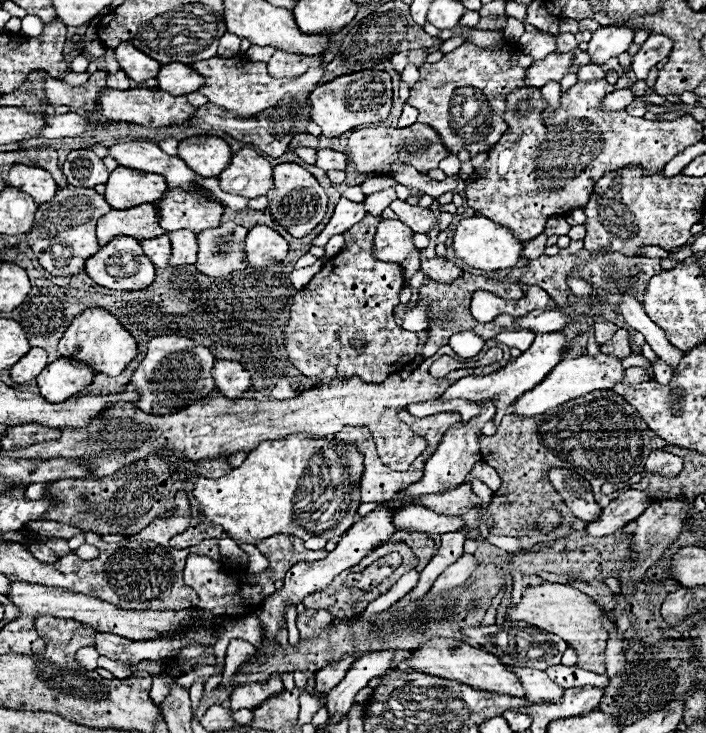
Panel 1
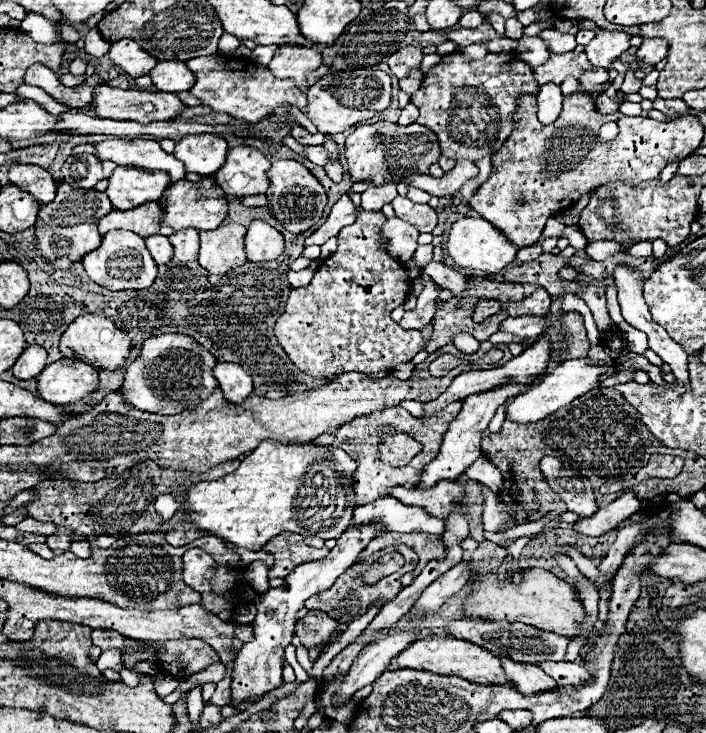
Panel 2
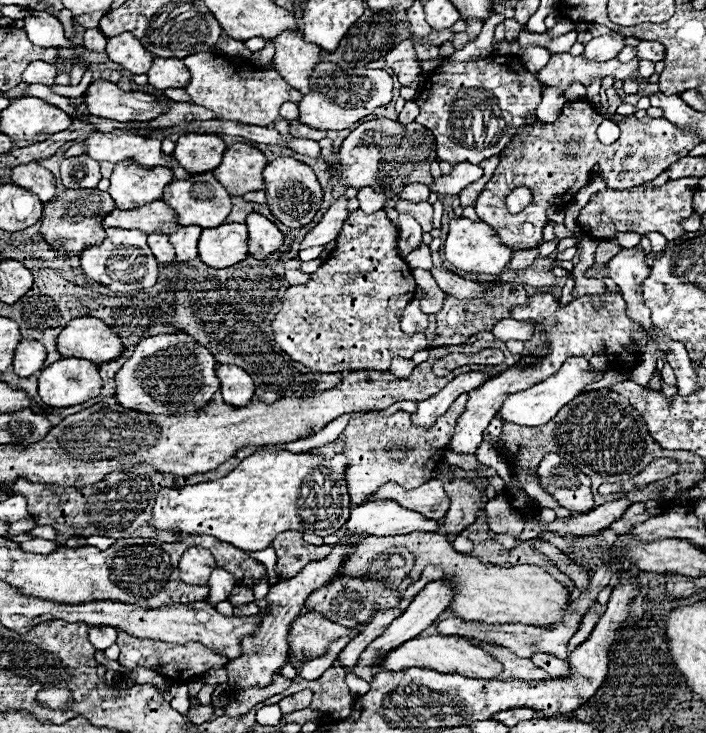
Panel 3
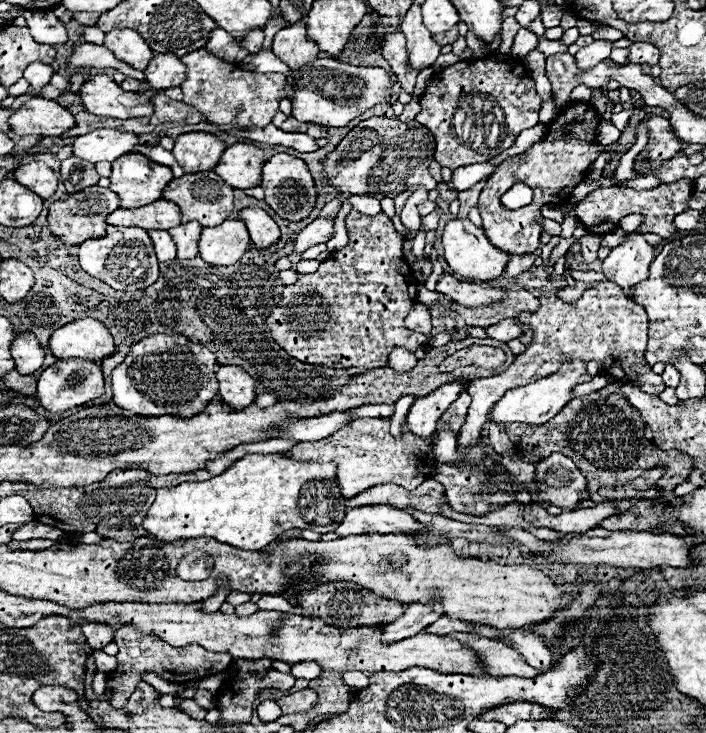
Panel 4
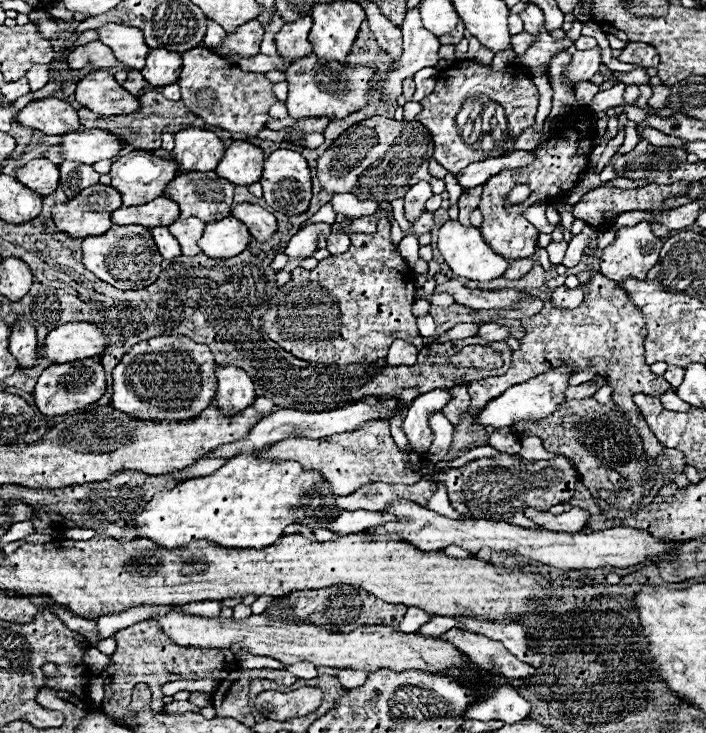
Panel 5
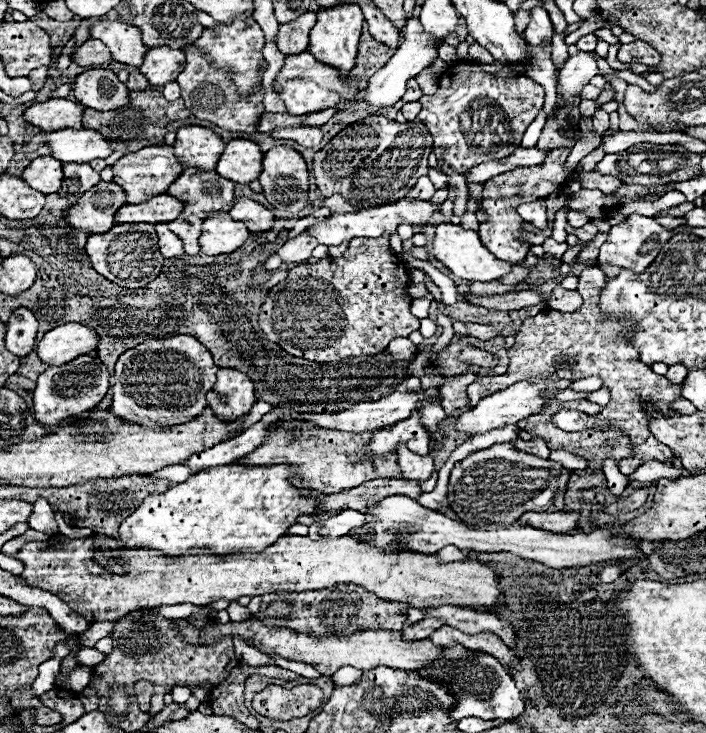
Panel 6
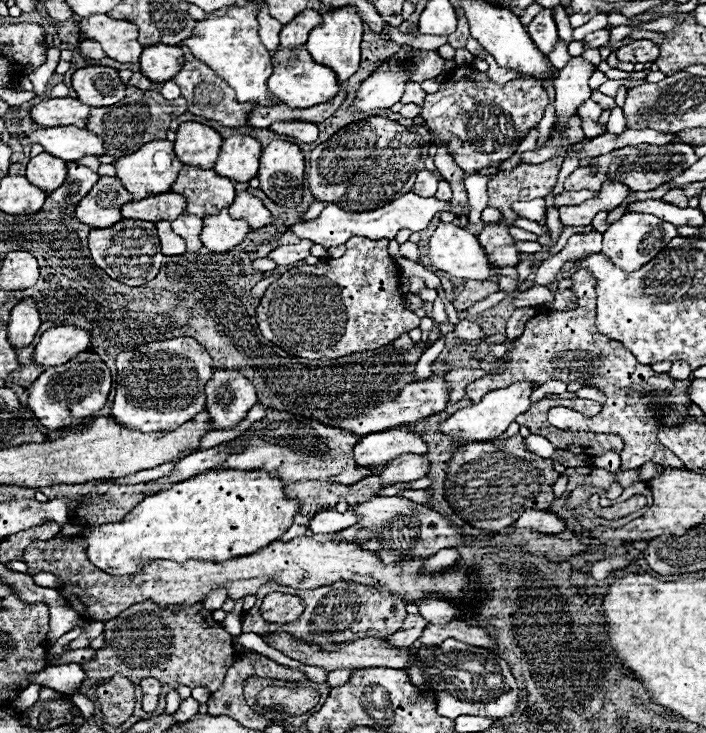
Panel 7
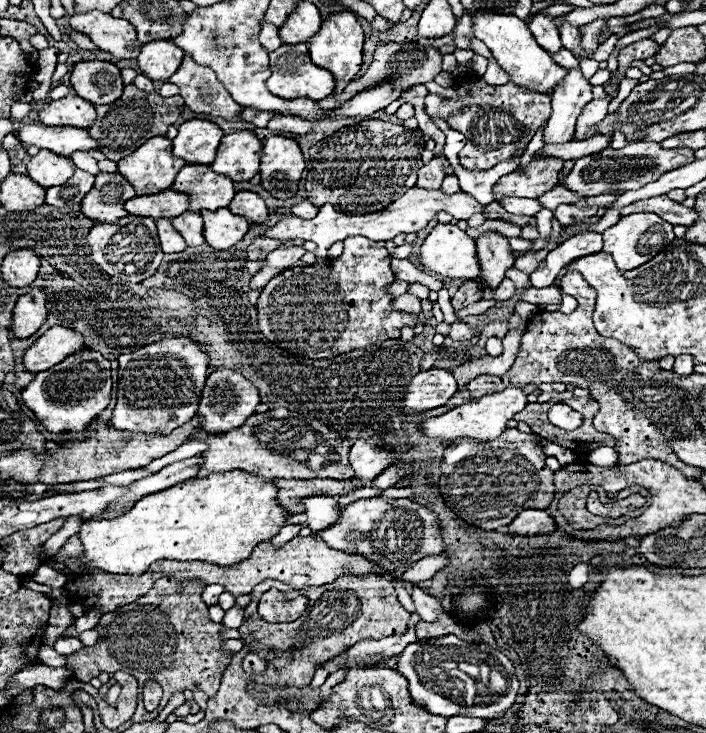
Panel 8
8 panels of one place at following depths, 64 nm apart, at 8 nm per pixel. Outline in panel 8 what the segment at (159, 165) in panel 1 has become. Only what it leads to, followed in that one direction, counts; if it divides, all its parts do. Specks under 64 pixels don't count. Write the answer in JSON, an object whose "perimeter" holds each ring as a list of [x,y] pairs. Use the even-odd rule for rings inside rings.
{"perimeter":[[[28,124],[16,132],[18,140],[28,146],[38,146],[42,150],[50,150],[64,158],[70,158],[74,152],[96,150],[98,142],[88,134],[88,130],[74,126],[42,126]]]}

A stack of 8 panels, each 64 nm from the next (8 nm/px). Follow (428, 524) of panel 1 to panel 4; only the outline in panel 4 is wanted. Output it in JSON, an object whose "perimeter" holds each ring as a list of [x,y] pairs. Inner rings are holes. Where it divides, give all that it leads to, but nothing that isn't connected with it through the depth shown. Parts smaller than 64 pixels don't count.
{"perimeter":[[[390,504],[360,506],[348,510],[344,522],[334,530],[338,536],[350,534],[402,534],[426,530],[426,524],[420,524],[412,514]]]}

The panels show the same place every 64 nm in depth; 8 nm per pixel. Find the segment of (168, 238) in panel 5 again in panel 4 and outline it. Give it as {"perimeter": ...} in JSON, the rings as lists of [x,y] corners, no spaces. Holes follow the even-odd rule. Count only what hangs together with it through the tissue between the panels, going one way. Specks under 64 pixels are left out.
{"perimeter":[[[150,230],[148,234],[150,234],[154,252],[156,252],[160,262],[168,262],[168,260],[176,258],[176,246],[174,246],[174,242],[166,230]]]}

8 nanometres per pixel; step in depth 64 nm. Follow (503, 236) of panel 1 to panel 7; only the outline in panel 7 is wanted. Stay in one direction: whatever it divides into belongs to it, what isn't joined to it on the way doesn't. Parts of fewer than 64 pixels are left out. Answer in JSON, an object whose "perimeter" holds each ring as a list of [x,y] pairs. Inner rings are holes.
{"perimeter":[[[440,222],[428,242],[428,260],[432,264],[434,270],[444,270],[454,278],[462,278],[462,280],[488,280],[492,276],[512,276],[518,278],[518,270],[514,266],[504,266],[504,268],[496,268],[492,266],[490,258],[486,256],[484,248],[480,246],[478,238],[474,234],[470,234],[468,230],[456,226],[456,224],[446,224]]]}

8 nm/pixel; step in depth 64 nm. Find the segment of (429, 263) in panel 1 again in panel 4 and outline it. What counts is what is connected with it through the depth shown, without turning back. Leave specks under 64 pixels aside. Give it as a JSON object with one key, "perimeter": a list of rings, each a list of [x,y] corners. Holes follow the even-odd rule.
{"perimeter":[[[442,274],[436,284],[436,292],[446,294],[450,300],[460,302],[468,308],[474,306],[490,306],[492,302],[498,302],[504,298],[504,292],[500,288],[490,288],[474,282],[460,282],[452,274]]]}

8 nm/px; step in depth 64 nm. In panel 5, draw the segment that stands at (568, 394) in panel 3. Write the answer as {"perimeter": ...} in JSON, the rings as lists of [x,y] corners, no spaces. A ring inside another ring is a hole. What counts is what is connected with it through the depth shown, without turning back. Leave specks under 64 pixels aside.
{"perimeter":[[[562,368],[562,370],[552,370],[546,374],[540,374],[536,378],[532,378],[530,382],[522,382],[518,386],[510,386],[504,394],[500,394],[498,398],[490,400],[486,404],[486,408],[476,416],[476,424],[480,426],[492,426],[492,428],[504,428],[504,426],[512,426],[516,422],[522,420],[542,420],[548,418],[552,412],[556,412],[560,408],[560,404],[564,404],[564,392],[570,386],[568,380],[574,372]]]}

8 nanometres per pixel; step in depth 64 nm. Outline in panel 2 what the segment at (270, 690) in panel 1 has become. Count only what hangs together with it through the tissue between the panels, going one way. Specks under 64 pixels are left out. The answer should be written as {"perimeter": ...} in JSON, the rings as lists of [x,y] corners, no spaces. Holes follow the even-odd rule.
{"perimeter":[[[374,522],[364,524],[364,526],[348,526],[348,530],[342,532],[336,546],[330,550],[326,558],[296,566],[284,578],[284,586],[270,588],[266,594],[258,598],[256,602],[258,614],[254,618],[254,640],[246,642],[238,654],[238,660],[234,660],[232,706],[238,706],[246,702],[248,698],[260,698],[268,694],[270,690],[276,690],[282,686],[282,658],[284,658],[284,648],[290,644],[290,638],[292,638],[296,612],[304,606],[306,598],[328,590],[342,572],[354,566],[358,562],[360,552],[370,544],[372,538],[378,538],[382,532],[384,532],[382,526]]]}

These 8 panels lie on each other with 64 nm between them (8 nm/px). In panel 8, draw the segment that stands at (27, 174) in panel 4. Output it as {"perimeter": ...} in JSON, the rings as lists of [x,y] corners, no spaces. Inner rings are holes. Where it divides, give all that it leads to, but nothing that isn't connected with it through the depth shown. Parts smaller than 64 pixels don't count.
{"perimeter":[[[40,150],[28,162],[28,176],[42,188],[62,186],[74,174],[74,164],[70,158],[62,158],[50,150]]]}

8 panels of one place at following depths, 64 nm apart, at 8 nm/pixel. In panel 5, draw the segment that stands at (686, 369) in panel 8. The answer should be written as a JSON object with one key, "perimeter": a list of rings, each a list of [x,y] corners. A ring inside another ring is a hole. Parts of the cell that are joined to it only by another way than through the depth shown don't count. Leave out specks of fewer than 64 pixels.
{"perimeter":[[[668,366],[668,370],[664,372],[664,378],[672,388],[678,388],[684,378],[684,370],[680,366]]]}

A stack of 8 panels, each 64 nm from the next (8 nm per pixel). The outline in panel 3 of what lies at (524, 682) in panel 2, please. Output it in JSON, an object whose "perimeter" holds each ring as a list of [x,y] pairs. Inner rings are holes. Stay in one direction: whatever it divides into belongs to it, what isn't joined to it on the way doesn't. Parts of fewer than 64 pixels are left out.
{"perimeter":[[[482,644],[488,654],[498,658],[498,662],[504,666],[502,674],[498,678],[502,680],[522,680],[522,682],[536,682],[536,680],[548,680],[550,676],[532,664],[532,660],[518,658],[514,652],[510,652],[504,646],[492,646],[492,644]]]}

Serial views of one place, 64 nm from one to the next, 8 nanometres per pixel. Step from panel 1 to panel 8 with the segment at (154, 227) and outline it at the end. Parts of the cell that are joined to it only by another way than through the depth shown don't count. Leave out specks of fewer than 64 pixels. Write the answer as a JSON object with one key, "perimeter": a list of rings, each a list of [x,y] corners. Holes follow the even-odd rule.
{"perimeter":[[[164,190],[154,196],[136,196],[130,202],[124,204],[126,212],[134,216],[146,216],[146,218],[176,218],[182,212],[188,210],[188,198],[186,194]]]}

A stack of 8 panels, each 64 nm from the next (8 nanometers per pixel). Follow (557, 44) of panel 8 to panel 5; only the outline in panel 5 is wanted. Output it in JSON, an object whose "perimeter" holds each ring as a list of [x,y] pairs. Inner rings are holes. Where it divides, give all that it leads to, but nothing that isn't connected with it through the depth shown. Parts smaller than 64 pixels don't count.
{"perimeter":[[[528,4],[524,12],[520,12],[520,18],[524,22],[524,30],[532,36],[538,36],[538,28],[544,26],[544,14],[536,4]]]}

